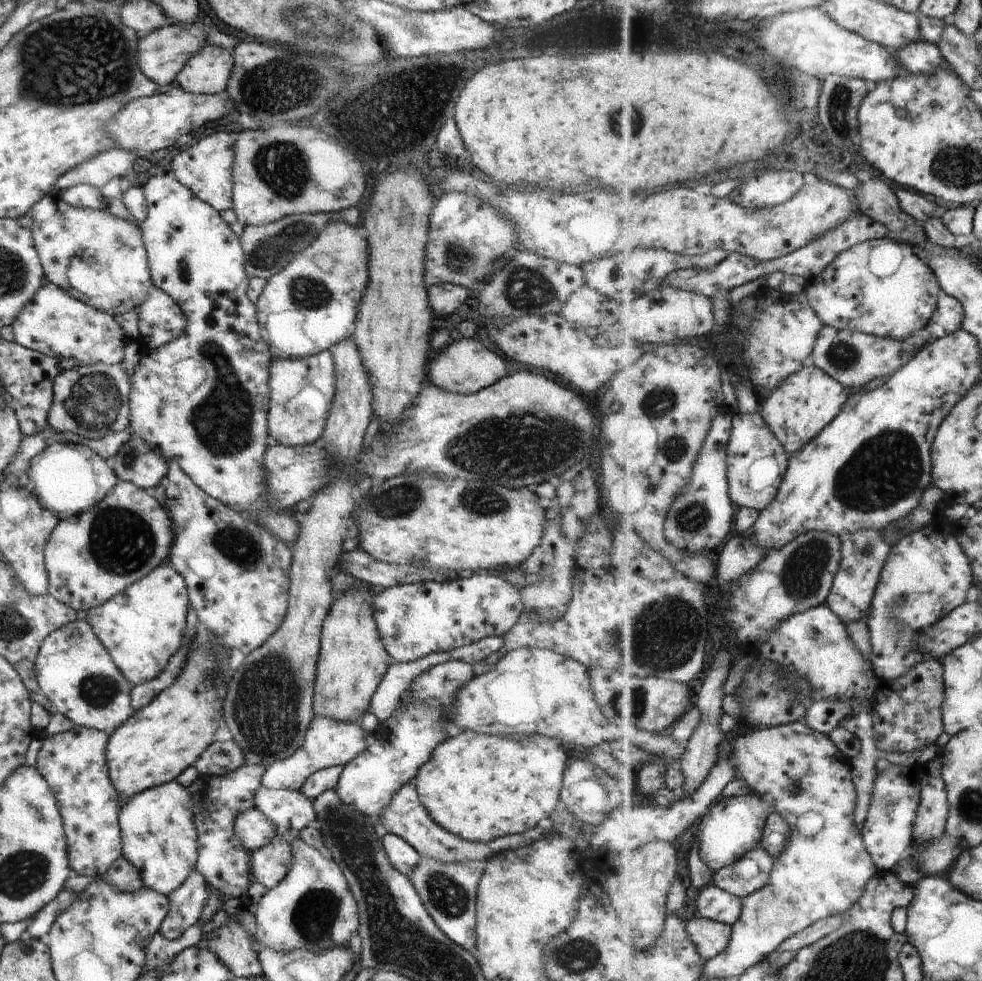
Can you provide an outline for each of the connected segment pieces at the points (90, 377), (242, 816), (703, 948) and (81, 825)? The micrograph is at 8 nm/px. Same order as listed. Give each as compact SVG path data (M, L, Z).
M122 363L79 365L60 372L53 381L53 400L47 425L56 432L72 432L86 439L98 440L112 432L122 432L130 424L128 394L131 380Z
M256 809L240 812L234 818L234 834L240 844L250 852L266 846L276 835L274 830L274 824Z
M698 916L689 922L687 928L690 941L707 962L727 951L735 934L734 926Z
M75 725L71 730L58 736L42 736L42 748L38 752L36 769L48 784L58 812L62 816L62 826L66 836L66 852L70 868L75 875L104 876L112 864L122 855L121 831L119 828L119 811L122 801L118 798L116 788L110 782L106 766L106 748L109 736L100 730Z

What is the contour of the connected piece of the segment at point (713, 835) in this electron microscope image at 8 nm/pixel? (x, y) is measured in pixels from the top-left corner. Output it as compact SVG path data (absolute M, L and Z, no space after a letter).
M756 792L733 798L722 798L712 810L712 820L709 828L704 828L698 835L702 860L714 870L714 873L726 866L740 863L748 852L756 850L764 840L765 826L771 815L764 796Z

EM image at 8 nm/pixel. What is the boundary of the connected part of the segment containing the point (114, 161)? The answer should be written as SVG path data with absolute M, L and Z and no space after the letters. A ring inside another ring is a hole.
M113 148L96 154L92 160L78 164L76 168L62 174L53 187L53 193L84 184L100 190L114 178L123 179L133 174L133 163L137 158L134 152Z

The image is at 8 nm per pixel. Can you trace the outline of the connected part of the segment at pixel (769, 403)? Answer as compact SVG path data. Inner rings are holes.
M809 363L800 372L788 376L770 398L762 399L760 414L768 422L787 452L796 454L806 444L818 438L822 430L840 416L840 412L844 412L850 396L850 388L817 365Z

